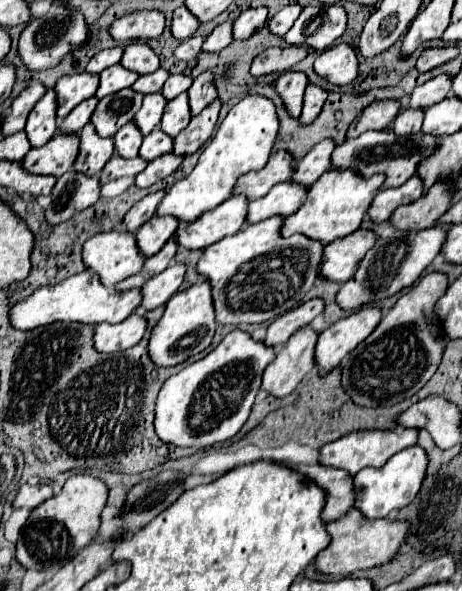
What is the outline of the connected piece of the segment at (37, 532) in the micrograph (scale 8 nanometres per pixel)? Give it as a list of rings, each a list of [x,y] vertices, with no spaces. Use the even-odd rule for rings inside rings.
[[[71,476],[63,490],[37,506],[25,522],[17,540],[17,560],[23,568],[49,570],[65,566],[99,532],[101,512],[107,504],[107,486],[91,476]]]

